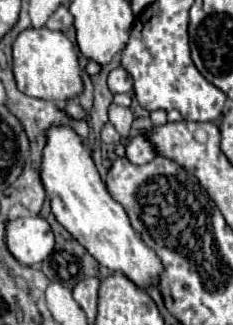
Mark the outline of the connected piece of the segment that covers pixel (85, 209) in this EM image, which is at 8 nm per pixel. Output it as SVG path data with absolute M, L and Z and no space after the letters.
M53 126L47 130L47 146L43 150L41 180L51 198L51 210L59 224L105 268L123 272L135 286L159 286L163 264L157 254L143 244L131 228L123 206L107 192L89 148L71 128Z

